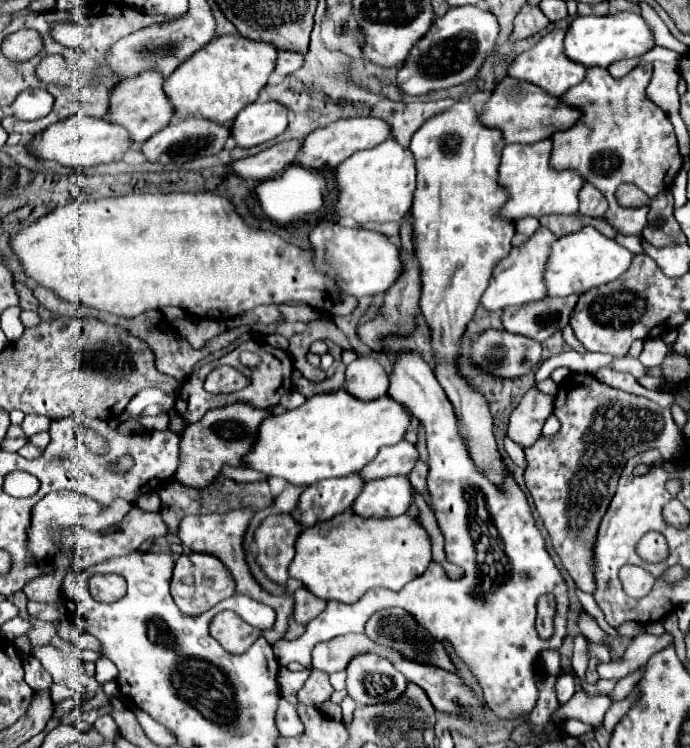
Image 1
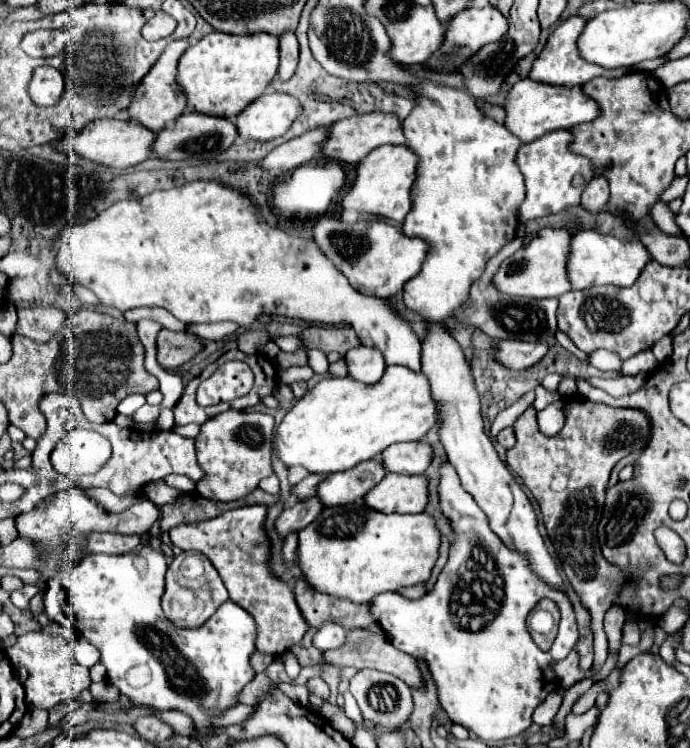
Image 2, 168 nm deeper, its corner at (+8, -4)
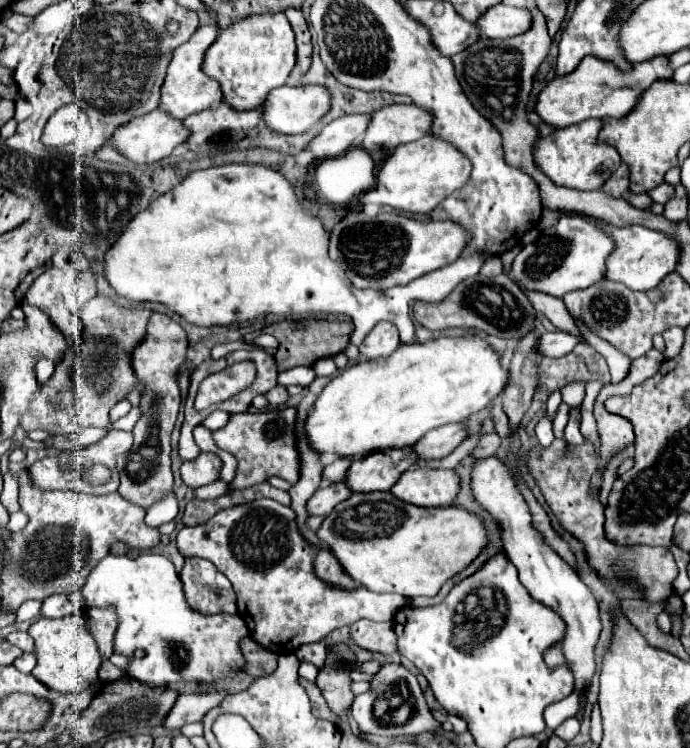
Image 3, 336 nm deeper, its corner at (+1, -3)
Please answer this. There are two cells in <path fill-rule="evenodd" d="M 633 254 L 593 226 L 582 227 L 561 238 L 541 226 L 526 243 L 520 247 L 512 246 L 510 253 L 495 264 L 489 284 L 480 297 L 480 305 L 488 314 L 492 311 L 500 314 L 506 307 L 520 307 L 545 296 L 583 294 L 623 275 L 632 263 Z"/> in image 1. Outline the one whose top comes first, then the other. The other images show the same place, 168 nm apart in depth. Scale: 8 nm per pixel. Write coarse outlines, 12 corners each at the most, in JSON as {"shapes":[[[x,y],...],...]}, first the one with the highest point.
{"shapes":[[[541,226],[495,264],[480,297],[488,314],[546,296],[556,236]],[[593,226],[556,238],[546,296],[583,294],[633,254]]]}

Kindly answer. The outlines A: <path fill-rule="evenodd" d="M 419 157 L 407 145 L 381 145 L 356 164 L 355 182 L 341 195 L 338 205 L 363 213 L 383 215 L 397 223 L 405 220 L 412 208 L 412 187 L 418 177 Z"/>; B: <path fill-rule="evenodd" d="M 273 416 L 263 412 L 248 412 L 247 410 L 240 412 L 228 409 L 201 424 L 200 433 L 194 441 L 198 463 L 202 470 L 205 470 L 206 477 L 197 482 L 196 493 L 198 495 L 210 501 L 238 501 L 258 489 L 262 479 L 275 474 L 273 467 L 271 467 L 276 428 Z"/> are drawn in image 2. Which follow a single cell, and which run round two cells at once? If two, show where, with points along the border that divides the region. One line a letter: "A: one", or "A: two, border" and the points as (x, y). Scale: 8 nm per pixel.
A: one
B: one

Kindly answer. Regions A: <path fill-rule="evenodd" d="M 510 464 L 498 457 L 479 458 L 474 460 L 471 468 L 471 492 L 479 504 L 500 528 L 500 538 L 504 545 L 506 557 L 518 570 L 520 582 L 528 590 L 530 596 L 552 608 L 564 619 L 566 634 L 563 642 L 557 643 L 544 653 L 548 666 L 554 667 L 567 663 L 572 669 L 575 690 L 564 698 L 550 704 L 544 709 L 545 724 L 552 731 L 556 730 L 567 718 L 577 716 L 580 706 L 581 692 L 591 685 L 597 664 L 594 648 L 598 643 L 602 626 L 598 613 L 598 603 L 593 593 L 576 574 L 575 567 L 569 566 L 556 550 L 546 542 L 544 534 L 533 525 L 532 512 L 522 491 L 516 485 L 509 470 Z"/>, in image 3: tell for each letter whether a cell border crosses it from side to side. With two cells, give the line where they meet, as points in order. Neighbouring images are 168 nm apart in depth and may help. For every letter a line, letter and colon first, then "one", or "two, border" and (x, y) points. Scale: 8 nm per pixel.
A: one

